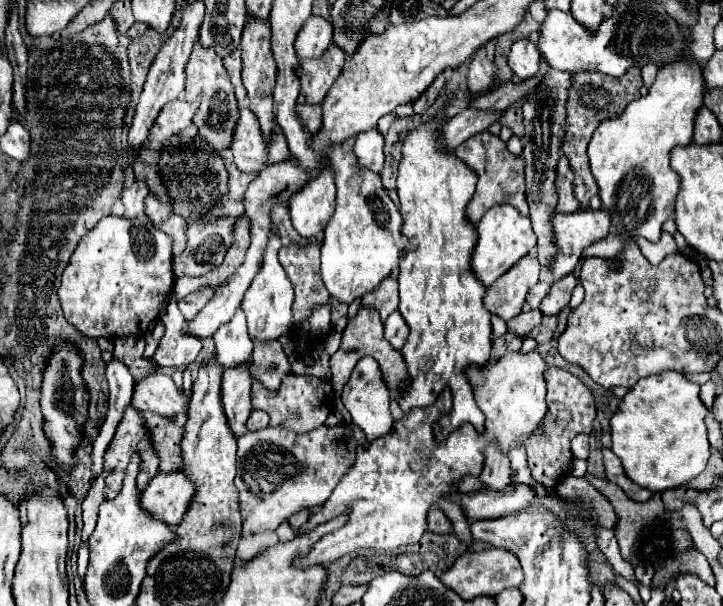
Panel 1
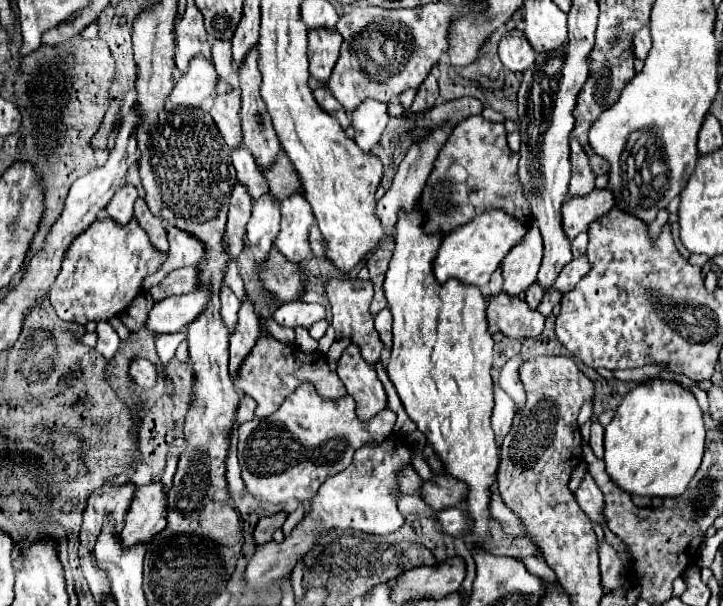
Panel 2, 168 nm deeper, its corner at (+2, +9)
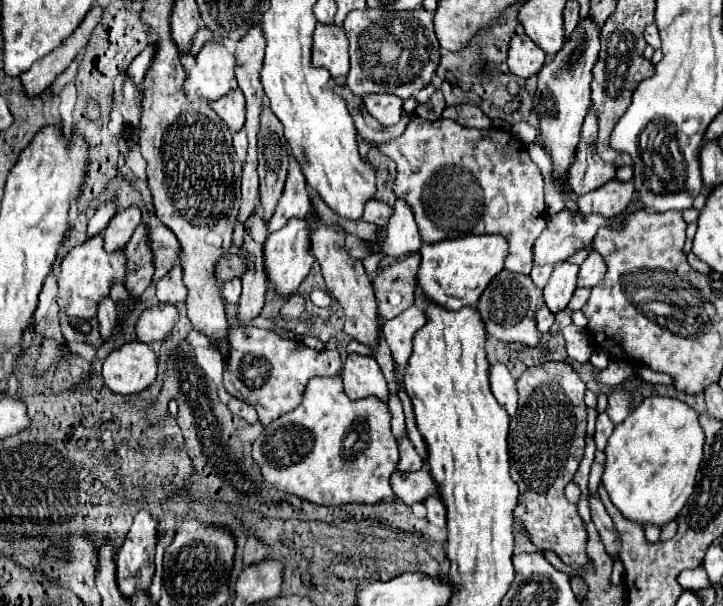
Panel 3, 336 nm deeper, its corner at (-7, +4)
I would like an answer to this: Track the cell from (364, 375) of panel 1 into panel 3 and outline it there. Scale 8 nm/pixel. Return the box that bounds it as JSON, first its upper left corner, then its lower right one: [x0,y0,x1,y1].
[343,354,389,400]

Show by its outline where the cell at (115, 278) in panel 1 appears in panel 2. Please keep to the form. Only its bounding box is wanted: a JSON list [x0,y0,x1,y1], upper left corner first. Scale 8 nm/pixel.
[48,219,164,325]

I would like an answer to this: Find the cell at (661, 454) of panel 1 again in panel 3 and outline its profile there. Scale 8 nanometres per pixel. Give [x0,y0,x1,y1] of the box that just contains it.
[603,396,705,526]

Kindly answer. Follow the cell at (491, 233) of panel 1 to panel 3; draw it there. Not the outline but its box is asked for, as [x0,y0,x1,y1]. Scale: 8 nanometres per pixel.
[419,234,509,310]

